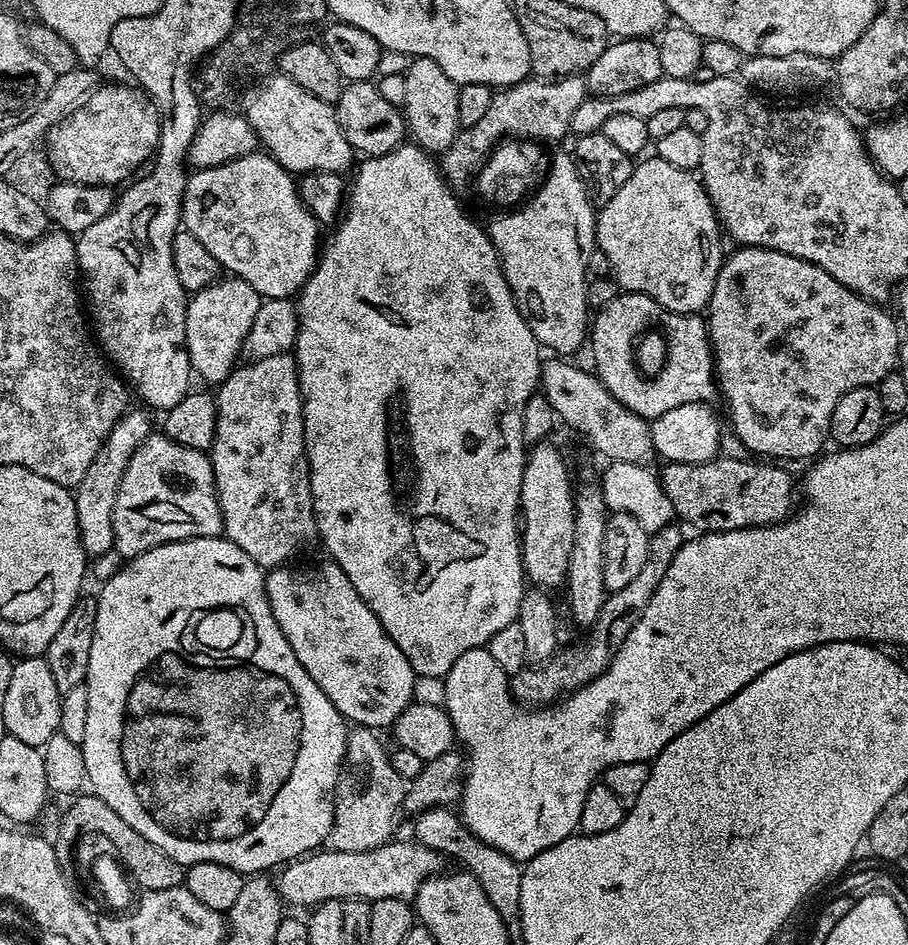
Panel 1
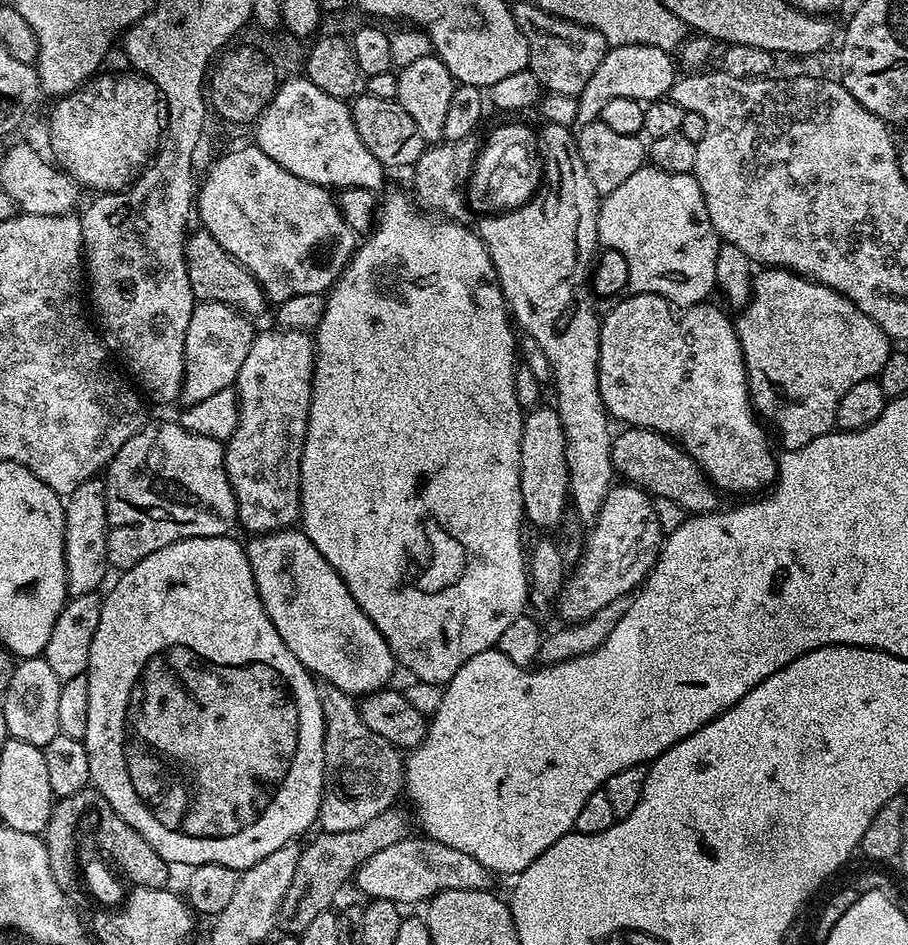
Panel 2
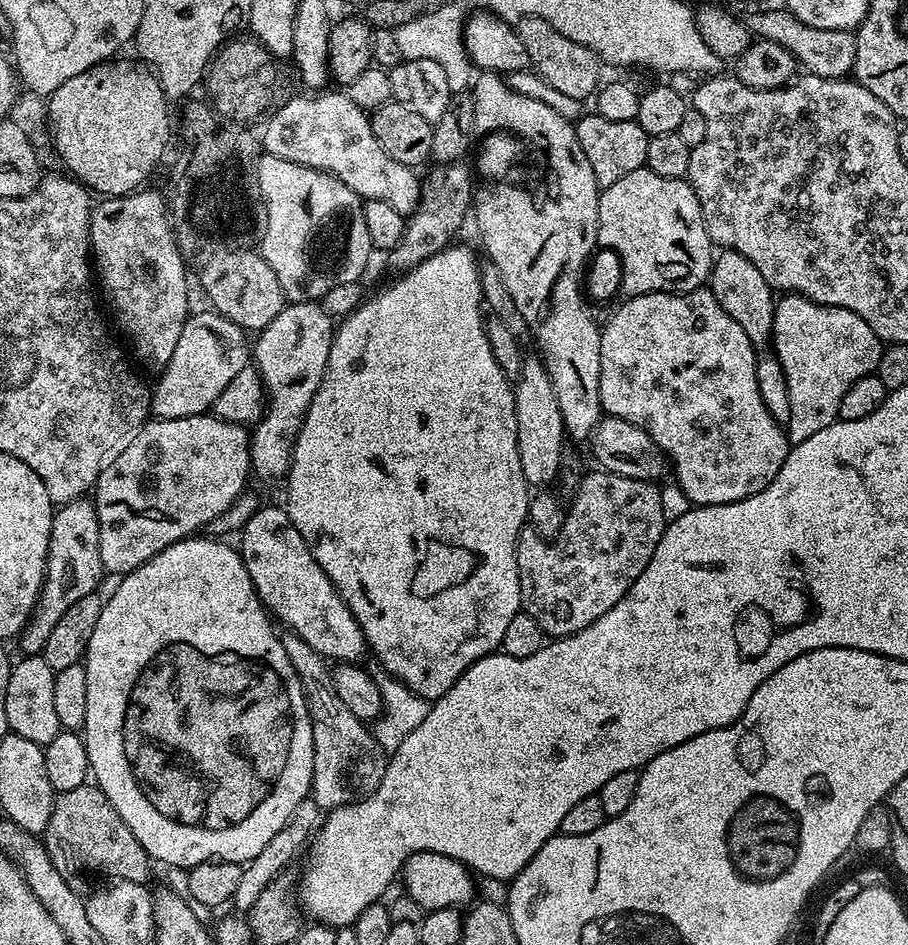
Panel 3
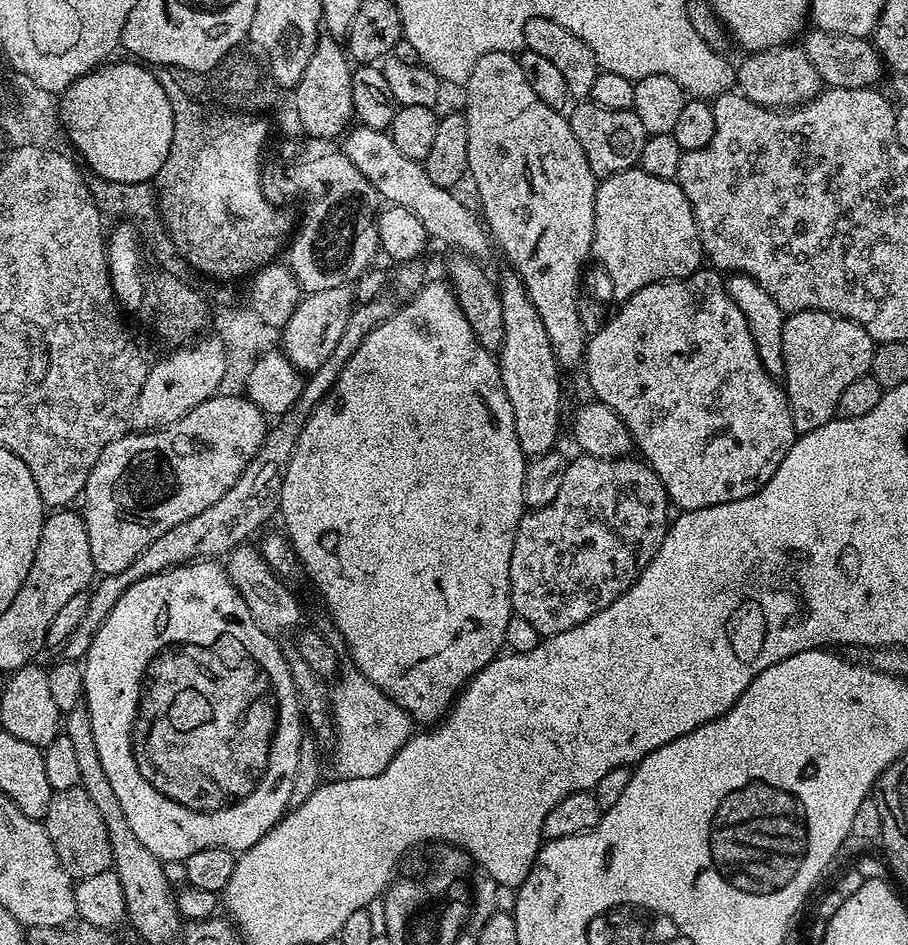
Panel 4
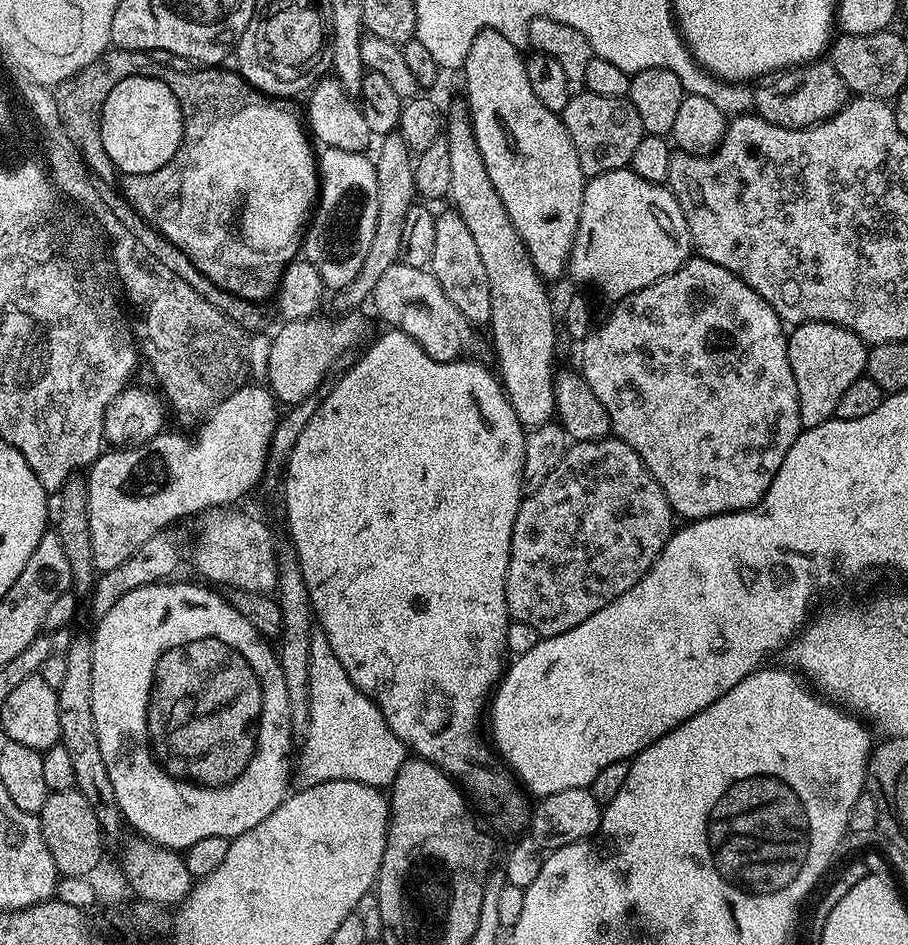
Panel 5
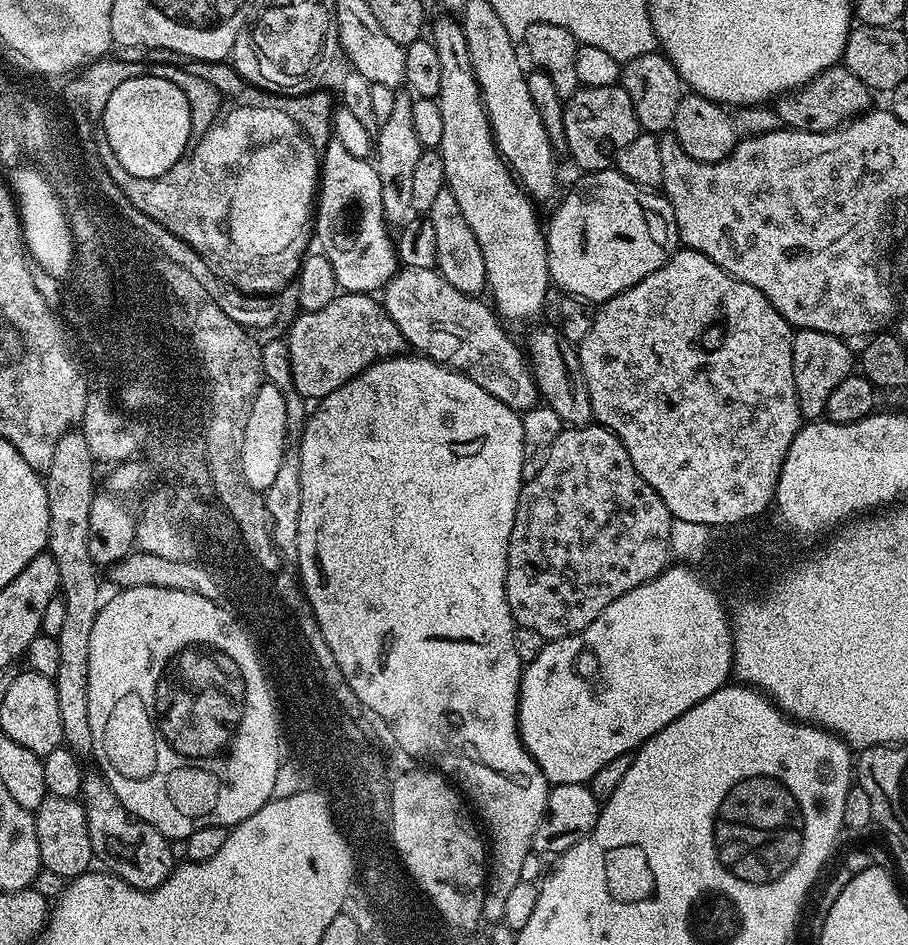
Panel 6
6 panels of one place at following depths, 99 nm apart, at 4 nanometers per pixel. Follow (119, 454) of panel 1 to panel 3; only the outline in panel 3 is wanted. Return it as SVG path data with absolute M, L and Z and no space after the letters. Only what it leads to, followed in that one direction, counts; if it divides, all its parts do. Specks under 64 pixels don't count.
M81 498L59 505L53 511L50 526L50 546L48 547L48 571L44 573L44 584L40 588L40 599L36 611L28 620L28 625L18 637L21 653L40 654L46 646L46 638L58 626L58 618L86 594L97 591L100 579L106 573L102 566L102 554L98 554L98 514L91 499Z

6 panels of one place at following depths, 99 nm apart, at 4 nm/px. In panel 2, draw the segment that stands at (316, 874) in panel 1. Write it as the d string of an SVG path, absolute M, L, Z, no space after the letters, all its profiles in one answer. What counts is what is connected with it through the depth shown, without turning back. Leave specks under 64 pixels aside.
M409 836L393 846L386 846L357 868L354 884L366 894L365 897L394 901L398 905L407 906L420 901L423 903L446 889L486 892L495 887L495 875L470 854L425 836L417 837Z

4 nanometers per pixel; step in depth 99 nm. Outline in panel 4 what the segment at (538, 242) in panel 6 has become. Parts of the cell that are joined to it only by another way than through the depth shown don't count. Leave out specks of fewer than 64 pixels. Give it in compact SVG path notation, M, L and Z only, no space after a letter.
M511 270L505 272L505 276L498 280L502 319L505 326L505 334L498 351L498 363L502 386L506 390L506 398L510 398L510 410L514 410L514 430L518 434L518 446L522 446L525 457L531 458L546 454L557 447L556 435L560 432L560 375L562 375L562 369L557 364L556 355L550 346L550 334L546 334L546 326L542 326L542 318L538 318L538 310L534 310L534 302L530 302L530 294L526 294L526 286L515 272Z

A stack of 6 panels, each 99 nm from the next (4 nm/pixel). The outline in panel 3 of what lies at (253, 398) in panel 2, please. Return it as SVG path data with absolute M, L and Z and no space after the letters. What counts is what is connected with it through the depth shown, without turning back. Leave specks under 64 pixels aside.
M316 302L306 304L289 303L266 326L254 340L254 367L260 373L260 380L264 383L266 393L266 411L256 421L250 432L250 447L252 449L251 471L260 480L283 481L288 475L288 468L292 464L292 448L296 445L296 435L304 425L304 416L308 413L310 402L318 390L324 377L326 362L330 358L330 346L334 335L334 320L324 312Z

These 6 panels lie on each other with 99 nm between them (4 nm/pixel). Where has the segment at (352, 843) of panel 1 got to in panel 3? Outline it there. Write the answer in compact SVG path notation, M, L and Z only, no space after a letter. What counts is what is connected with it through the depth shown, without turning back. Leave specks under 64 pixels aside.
M294 634L285 635L283 642L286 658L290 658L290 666L294 666L304 687L310 726L314 734L311 799L316 801L321 810L355 804L357 800L369 796L382 782L388 765L388 756L384 747L373 736L371 727L355 717L353 711L338 698L329 661L310 646L306 646L306 642L302 642L302 638Z

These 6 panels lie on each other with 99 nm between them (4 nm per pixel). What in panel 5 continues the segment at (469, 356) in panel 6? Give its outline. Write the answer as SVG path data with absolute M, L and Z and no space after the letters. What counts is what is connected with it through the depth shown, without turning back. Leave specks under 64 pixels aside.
M399 262L390 266L390 270L386 270L386 274L382 274L382 278L378 278L378 286L374 286L370 304L376 307L377 314L388 323L385 325L389 329L405 332L425 354L435 360L457 359L463 353L460 351L472 344L473 325L443 293L442 286L439 285L436 277L423 268L406 266Z

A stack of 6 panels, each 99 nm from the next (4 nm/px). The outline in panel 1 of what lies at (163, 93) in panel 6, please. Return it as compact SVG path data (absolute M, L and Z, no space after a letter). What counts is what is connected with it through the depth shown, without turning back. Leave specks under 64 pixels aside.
M131 83L107 84L97 88L89 96L86 108L70 114L69 120L64 120L64 124L60 124L56 132L52 132L52 160L56 168L60 168L64 176L77 180L79 184L123 185L155 157L156 148L160 145L160 112L147 92Z

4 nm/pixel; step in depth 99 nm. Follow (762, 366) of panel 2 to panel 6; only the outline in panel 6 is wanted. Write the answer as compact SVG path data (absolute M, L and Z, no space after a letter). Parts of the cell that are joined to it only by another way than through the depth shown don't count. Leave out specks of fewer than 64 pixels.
M809 328L799 329L792 338L792 365L794 366L794 386L798 394L800 415L805 421L821 419L826 410L830 393L838 387L842 378L853 375L854 352L848 349L847 339L831 336Z

